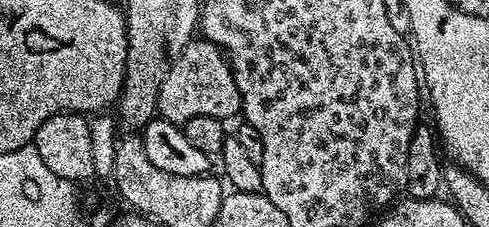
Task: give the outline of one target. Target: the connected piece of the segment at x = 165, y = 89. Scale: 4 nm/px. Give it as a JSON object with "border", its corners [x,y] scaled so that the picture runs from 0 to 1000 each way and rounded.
{"border":[[[407,159],[382,189],[358,269],[325,392],[323,515],[360,546],[395,529],[395,511],[436,511],[470,529],[493,485],[493,423],[485,352],[472,313],[472,278],[444,194]]]}

